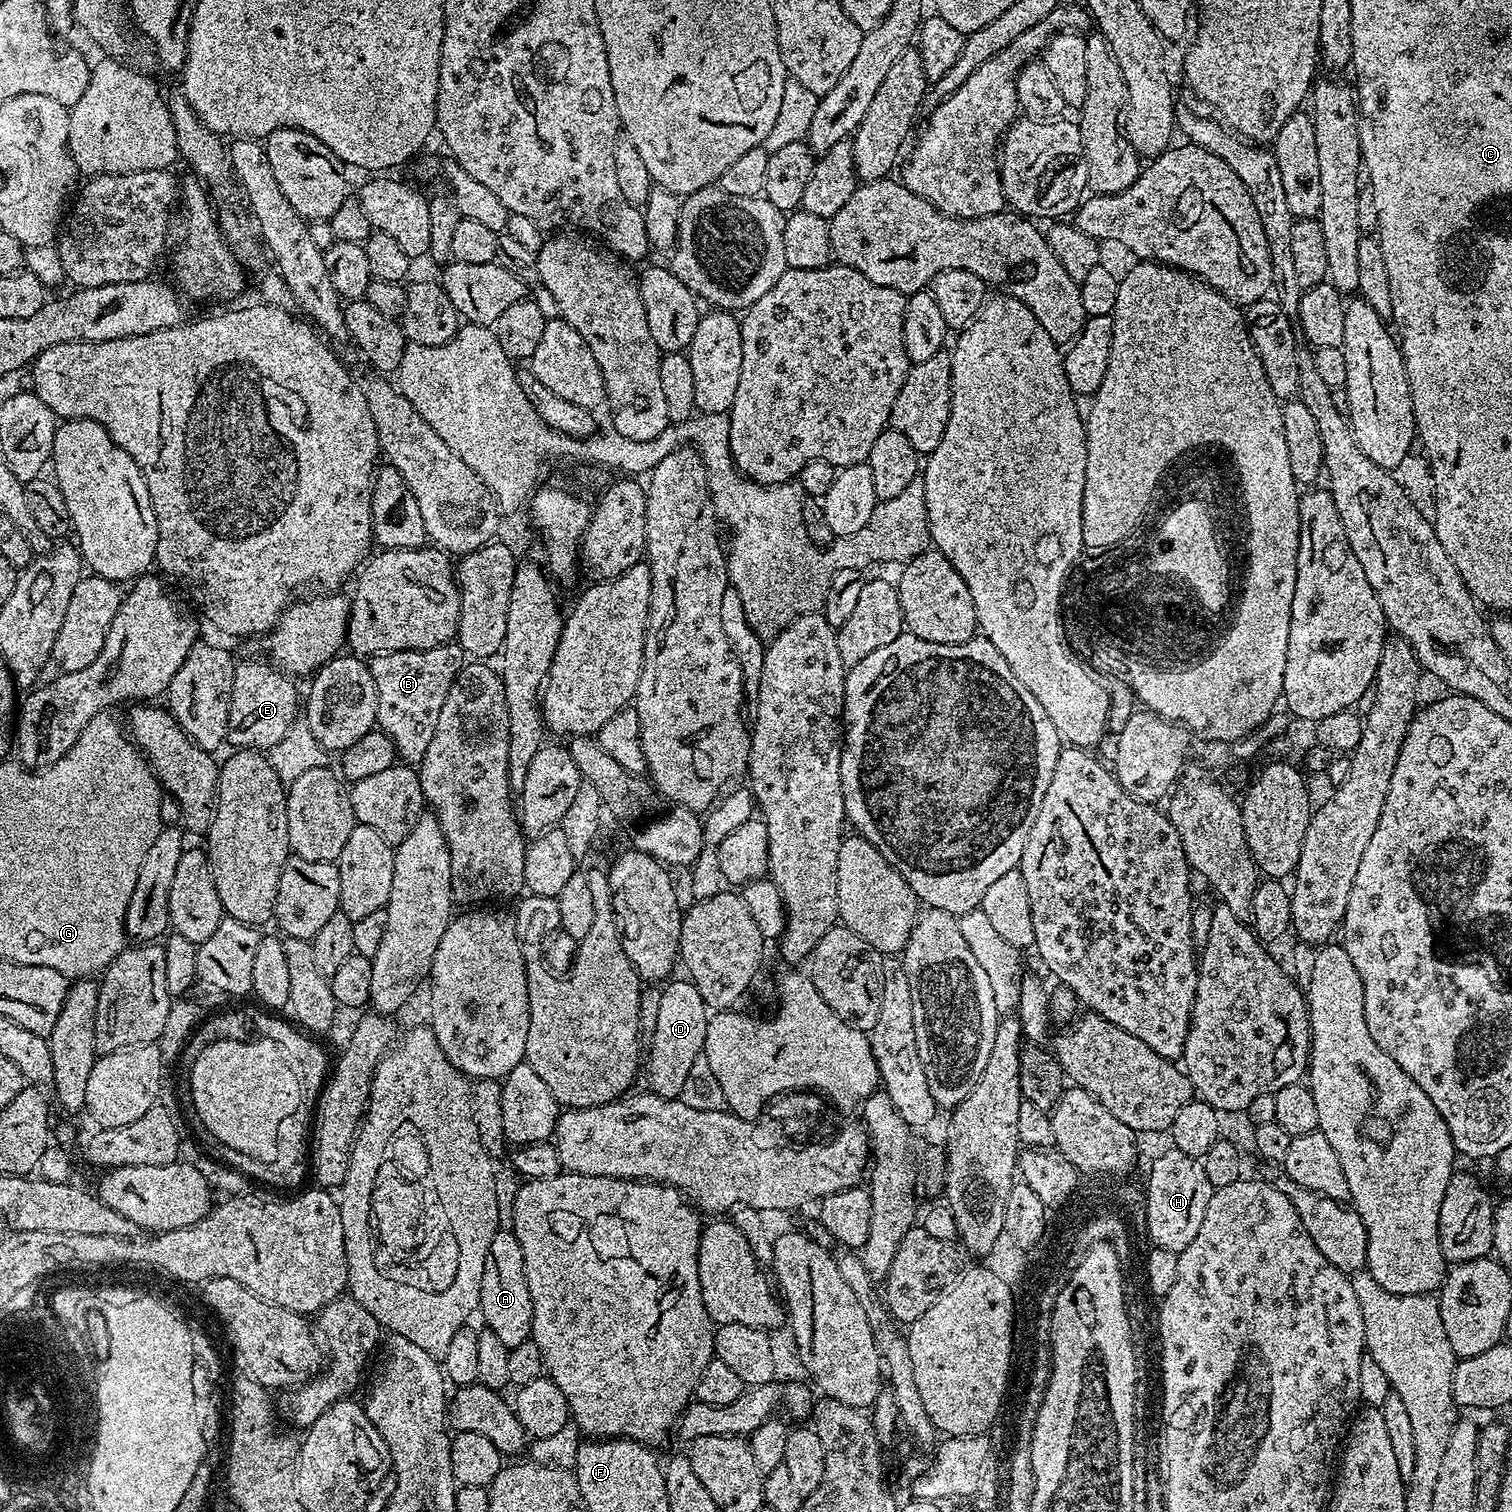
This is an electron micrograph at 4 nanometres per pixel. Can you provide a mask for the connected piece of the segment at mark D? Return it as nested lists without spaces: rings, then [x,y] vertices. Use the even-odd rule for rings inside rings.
[[[672,978],[663,985],[660,1001],[656,1004],[656,1021],[652,1024],[652,1045],[646,1048],[646,1072],[651,1095],[675,1100],[682,1094],[682,1086],[697,1055],[703,1053],[706,1026],[710,1009],[702,1002],[702,994],[691,980]]]

